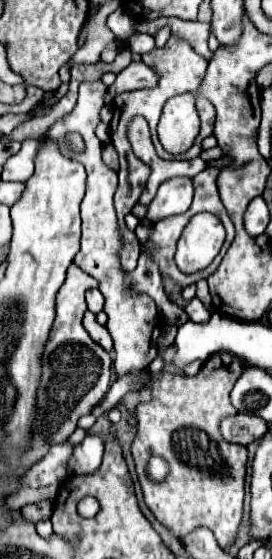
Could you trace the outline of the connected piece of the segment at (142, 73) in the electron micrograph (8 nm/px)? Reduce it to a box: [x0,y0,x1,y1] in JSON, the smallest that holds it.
[109,63,157,97]

